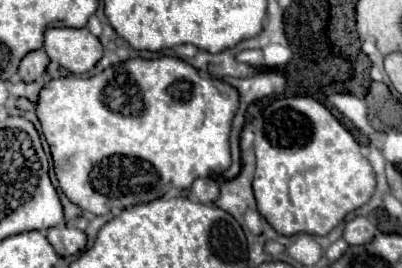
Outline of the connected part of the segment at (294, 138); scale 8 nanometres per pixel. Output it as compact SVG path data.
M294 96L274 100L260 118L252 120L252 130L256 134L256 174L254 174L254 196L260 214L270 222L270 226L284 234L294 236L300 232L326 236L336 228L350 212L364 206L376 188L376 174L370 162L362 156L360 144L354 136L330 114L326 106L310 96Z

